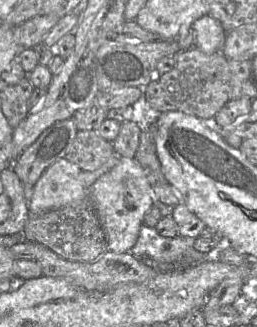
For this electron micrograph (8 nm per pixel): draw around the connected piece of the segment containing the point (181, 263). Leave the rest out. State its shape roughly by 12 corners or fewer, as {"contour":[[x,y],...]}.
{"contour":[[143,223],[131,253],[152,259],[158,272],[217,261],[230,247],[223,239],[210,252],[196,238],[163,237]]}

